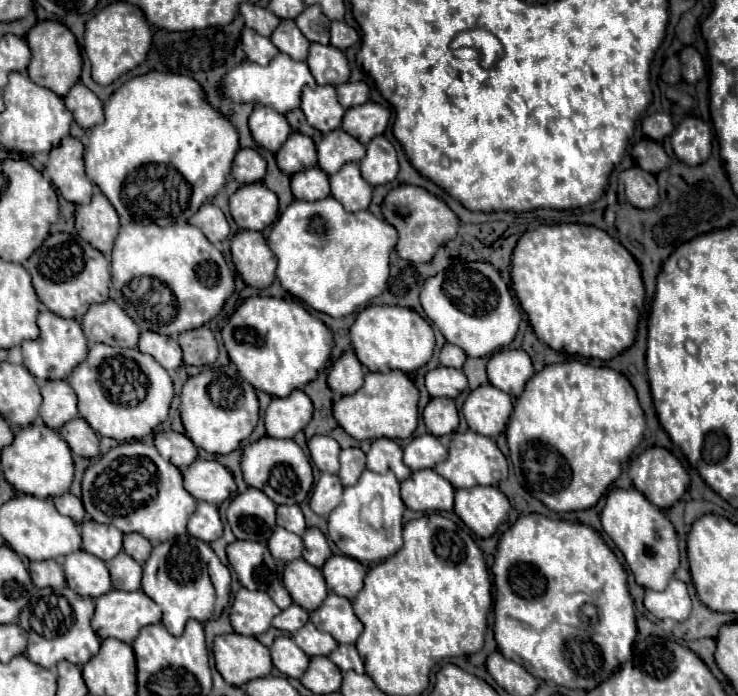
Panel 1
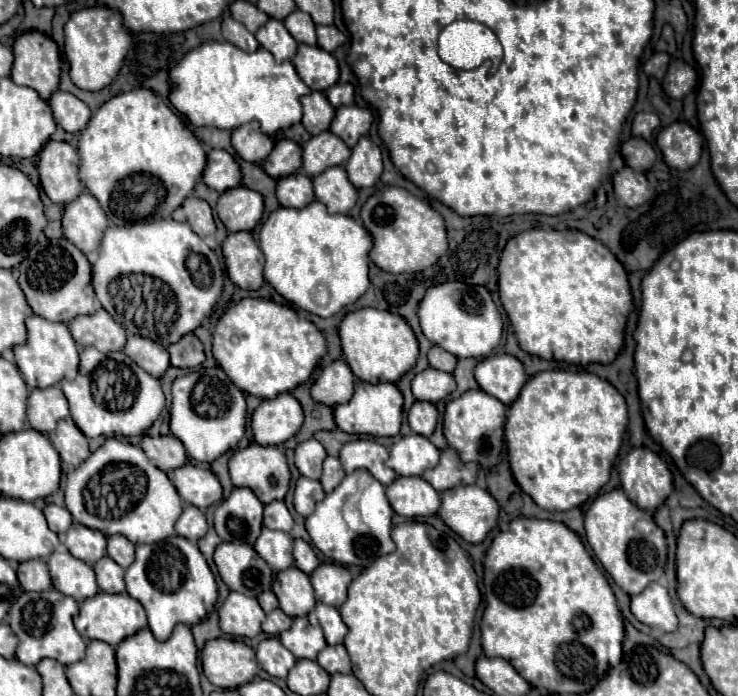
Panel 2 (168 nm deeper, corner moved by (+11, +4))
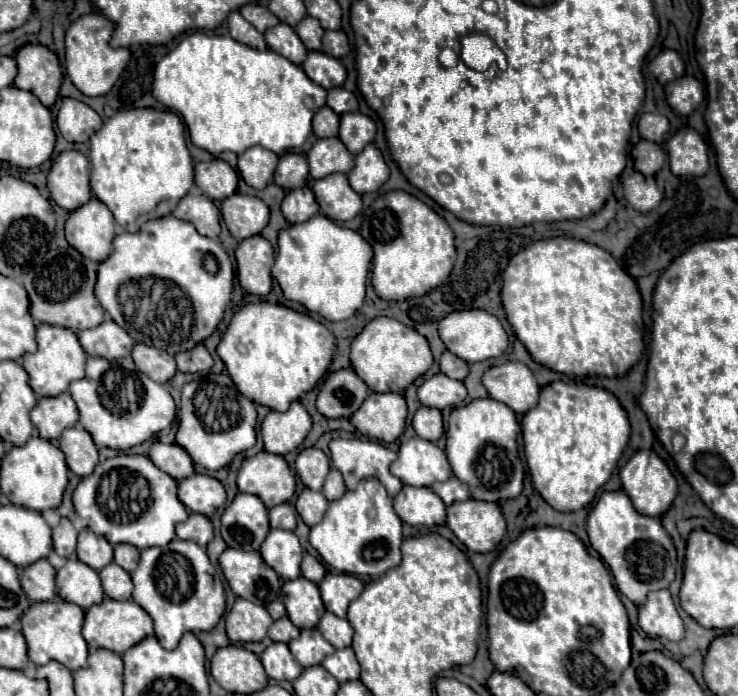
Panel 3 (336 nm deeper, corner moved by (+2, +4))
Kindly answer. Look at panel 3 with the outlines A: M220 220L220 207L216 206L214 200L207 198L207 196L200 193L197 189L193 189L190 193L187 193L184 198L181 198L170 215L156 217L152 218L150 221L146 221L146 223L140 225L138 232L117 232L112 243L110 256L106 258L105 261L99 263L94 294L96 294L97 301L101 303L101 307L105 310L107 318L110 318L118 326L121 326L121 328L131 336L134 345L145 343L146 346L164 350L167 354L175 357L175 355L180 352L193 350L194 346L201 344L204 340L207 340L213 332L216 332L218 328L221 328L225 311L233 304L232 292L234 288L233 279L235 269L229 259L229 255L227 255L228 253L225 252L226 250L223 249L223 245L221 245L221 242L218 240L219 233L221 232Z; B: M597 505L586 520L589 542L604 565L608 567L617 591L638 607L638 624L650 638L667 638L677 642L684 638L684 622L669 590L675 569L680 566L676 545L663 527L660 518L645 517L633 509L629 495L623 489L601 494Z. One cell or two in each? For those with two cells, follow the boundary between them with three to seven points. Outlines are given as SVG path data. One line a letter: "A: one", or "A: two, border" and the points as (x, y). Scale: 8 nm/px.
A: two, border (170, 214), (188, 221), (202, 235), (217, 239)
B: two, border (664, 589), (653, 590), (638, 607)

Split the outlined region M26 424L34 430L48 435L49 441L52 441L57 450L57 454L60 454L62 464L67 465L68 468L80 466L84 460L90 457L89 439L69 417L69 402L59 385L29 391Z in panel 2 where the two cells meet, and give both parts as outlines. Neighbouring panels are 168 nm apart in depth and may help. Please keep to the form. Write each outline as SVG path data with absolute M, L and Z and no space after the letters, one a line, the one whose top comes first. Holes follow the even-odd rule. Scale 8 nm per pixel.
M59 385L29 391L27 426L48 435L56 429L57 422L67 417L69 417L69 402Z
M71 417L57 422L56 429L48 433L48 438L56 448L57 454L60 454L62 464L68 468L80 466L90 457L89 439Z

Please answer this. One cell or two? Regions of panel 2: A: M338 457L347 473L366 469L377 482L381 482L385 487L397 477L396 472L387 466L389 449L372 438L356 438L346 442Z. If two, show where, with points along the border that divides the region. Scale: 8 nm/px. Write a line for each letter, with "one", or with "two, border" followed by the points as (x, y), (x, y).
A: one

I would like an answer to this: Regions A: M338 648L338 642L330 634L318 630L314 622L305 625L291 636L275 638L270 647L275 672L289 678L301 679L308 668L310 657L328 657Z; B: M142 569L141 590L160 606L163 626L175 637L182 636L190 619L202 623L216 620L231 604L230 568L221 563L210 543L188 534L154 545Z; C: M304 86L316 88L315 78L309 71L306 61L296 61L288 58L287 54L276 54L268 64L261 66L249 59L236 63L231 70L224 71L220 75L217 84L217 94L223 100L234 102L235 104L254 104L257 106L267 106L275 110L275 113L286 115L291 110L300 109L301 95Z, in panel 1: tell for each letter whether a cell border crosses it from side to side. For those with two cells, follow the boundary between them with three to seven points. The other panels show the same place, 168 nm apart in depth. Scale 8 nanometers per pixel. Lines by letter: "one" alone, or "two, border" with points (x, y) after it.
A: two, border (291, 636), (294, 643), (309, 657)
B: one
C: one

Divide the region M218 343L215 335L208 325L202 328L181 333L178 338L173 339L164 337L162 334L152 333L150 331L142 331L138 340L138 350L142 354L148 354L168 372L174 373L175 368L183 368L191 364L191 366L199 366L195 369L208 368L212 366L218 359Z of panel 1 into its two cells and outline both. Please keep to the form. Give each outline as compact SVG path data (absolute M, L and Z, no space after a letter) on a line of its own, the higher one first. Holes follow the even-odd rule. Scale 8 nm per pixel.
M208 325L181 333L178 344L182 350L183 366L199 366L195 369L208 368L218 359L218 343Z
M142 331L138 340L138 350L148 354L168 372L174 373L175 368L183 368L182 350L178 339L164 337L162 334Z

